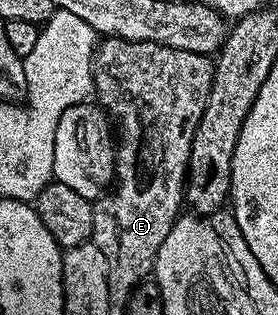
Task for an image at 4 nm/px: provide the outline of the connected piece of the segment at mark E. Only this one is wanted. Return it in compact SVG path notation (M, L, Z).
M113 35L103 41L106 42L103 45L101 42L94 54L93 92L96 97L98 93L97 104L109 114L116 126L113 176L116 184L108 195L97 202L92 243L100 252L108 255L108 277L111 282L142 281L151 276L160 243L168 239L168 231L172 231L180 213L178 208L184 205L186 168L190 166L192 139L212 91L214 61L204 53L180 51L151 41L125 41Z

